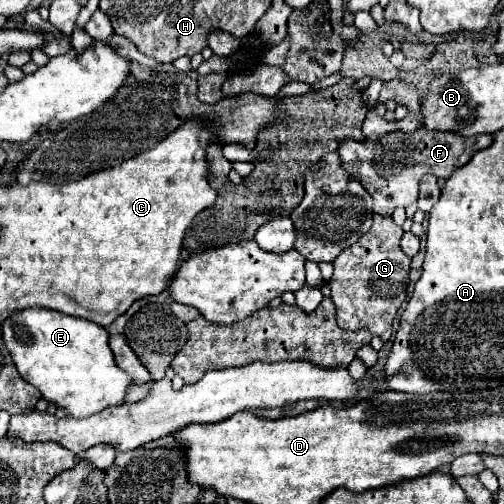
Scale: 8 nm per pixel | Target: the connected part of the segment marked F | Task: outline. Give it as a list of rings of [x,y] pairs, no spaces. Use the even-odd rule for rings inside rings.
[[[417,128],[413,134],[387,132],[383,136],[371,136],[367,140],[343,140],[339,142],[335,154],[339,156],[343,168],[355,176],[367,188],[373,198],[373,212],[381,216],[391,216],[397,206],[407,208],[419,196],[419,180],[425,174],[435,174],[437,178],[449,178],[455,168],[465,166],[475,152],[489,148],[493,136],[459,136],[455,132],[431,132],[427,128]]]

